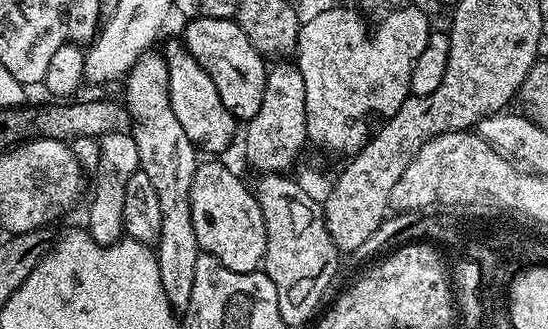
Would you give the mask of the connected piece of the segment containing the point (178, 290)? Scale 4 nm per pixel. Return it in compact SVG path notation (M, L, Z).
M150 50L144 52L135 66L124 77L123 103L129 109L132 120L131 135L139 146L140 171L151 178L155 195L159 198L159 211L163 213L163 226L155 245L159 262L159 280L163 282L163 294L175 310L188 309L191 302L191 286L195 286L195 266L203 255L195 238L195 226L191 222L191 182L199 163L198 149L187 138L175 110L171 110L169 97L169 71L164 55Z

